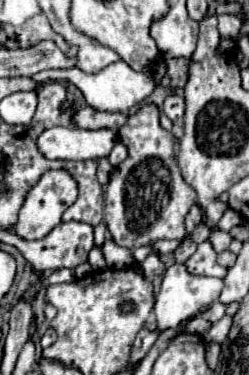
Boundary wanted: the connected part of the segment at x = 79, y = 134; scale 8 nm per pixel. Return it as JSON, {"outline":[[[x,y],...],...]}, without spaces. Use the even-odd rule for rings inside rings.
{"outline":[[[57,126],[37,138],[41,154],[49,160],[101,160],[107,158],[117,136],[109,128],[83,130],[77,126]]]}

